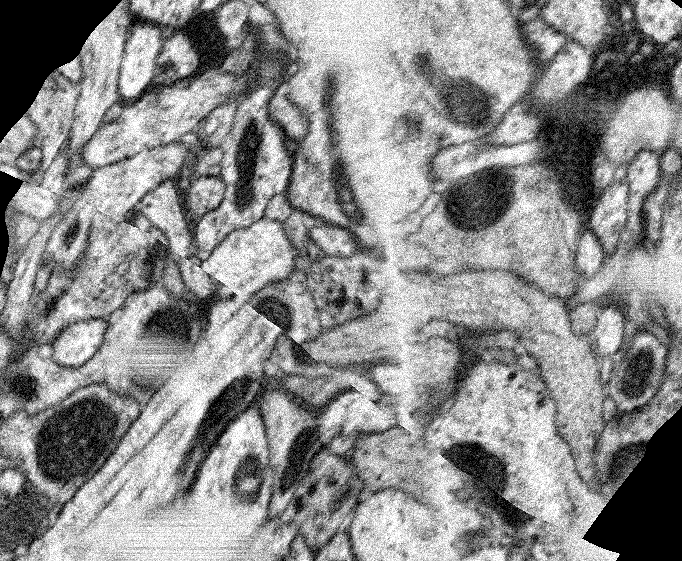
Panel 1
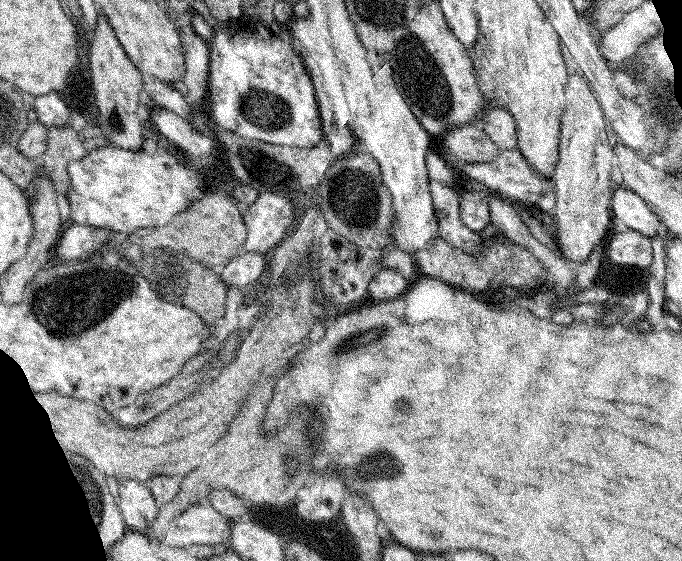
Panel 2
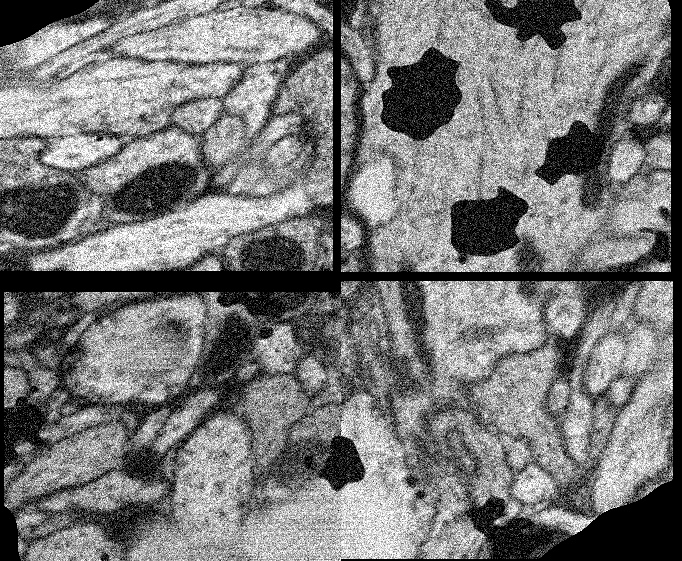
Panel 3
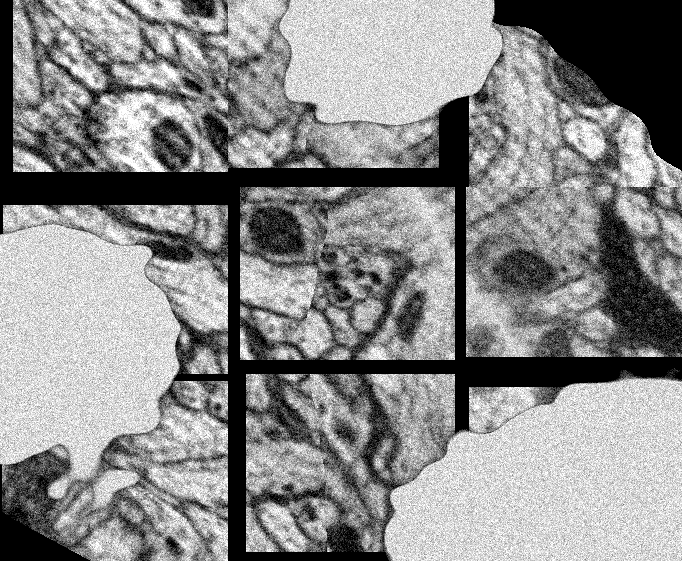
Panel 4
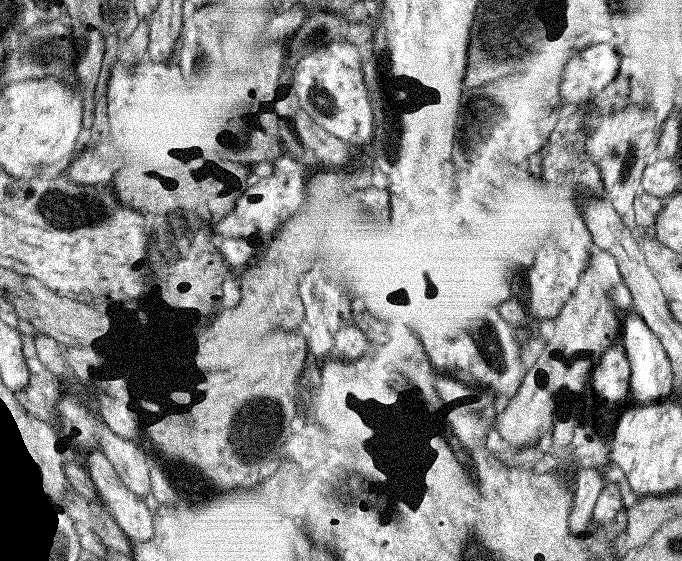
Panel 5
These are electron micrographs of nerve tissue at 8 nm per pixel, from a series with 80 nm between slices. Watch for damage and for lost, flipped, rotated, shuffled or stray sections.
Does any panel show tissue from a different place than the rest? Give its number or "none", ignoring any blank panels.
none

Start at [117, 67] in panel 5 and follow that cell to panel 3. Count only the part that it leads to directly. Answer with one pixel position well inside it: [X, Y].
[210, 492]

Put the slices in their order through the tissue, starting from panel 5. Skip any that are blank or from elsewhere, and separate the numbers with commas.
5, 1, 4, 2, 3

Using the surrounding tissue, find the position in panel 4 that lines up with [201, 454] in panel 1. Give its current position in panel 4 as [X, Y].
[127, 217]

